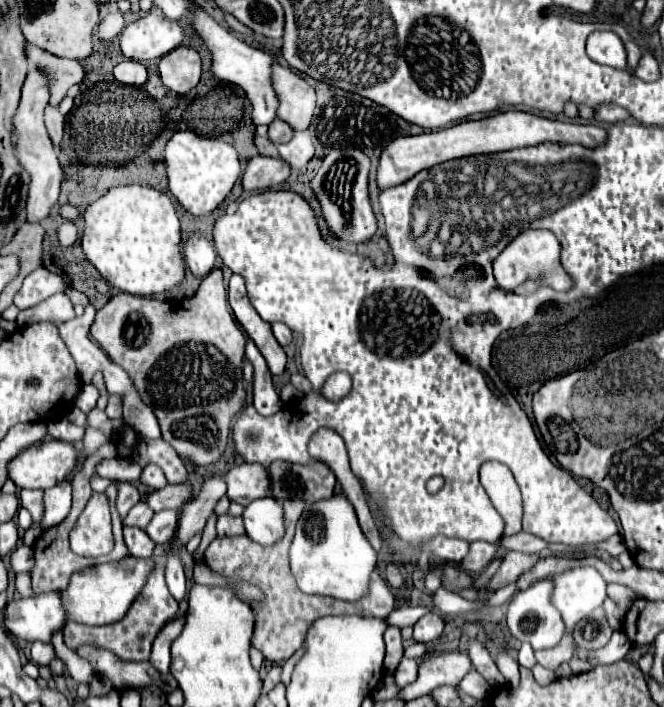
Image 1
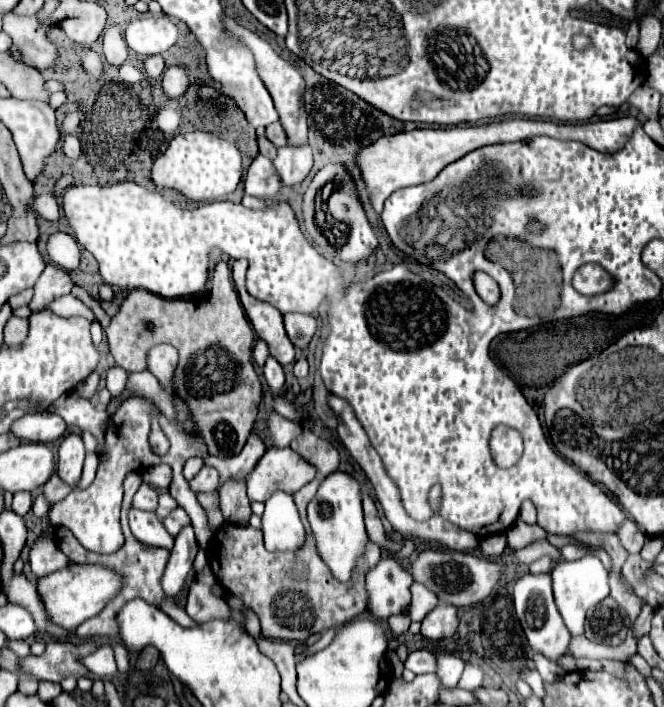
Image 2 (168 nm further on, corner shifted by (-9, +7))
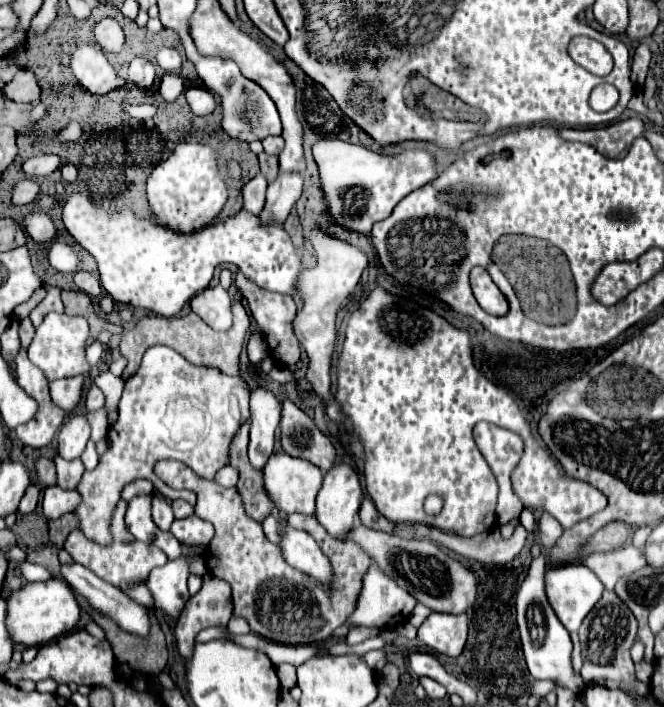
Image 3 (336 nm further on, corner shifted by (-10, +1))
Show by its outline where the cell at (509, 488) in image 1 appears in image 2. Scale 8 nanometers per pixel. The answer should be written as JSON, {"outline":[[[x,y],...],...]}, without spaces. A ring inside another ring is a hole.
{"outline":[[[523,501],[521,511],[519,511],[519,519],[523,519],[523,521],[529,525],[537,523],[537,511],[531,501]]]}

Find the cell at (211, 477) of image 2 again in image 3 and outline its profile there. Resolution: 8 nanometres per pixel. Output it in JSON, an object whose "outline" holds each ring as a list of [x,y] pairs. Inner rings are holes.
{"outline":[[[232,465],[222,467],[222,469],[216,473],[216,479],[214,479],[214,481],[220,483],[220,485],[224,485],[224,487],[232,487],[232,485],[236,485],[236,481],[238,481],[236,467],[232,467]]]}

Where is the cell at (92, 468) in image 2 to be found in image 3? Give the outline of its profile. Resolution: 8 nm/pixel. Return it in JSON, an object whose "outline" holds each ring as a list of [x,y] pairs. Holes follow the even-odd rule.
{"outline":[[[60,455],[54,457],[56,461],[56,473],[58,473],[58,485],[62,489],[74,489],[84,473],[84,465],[80,459],[76,461],[64,461]]]}

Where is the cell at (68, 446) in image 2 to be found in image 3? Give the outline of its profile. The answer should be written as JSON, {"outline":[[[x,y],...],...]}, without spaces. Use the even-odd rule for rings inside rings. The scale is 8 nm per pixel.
{"outline":[[[72,413],[58,431],[58,455],[64,459],[76,459],[82,455],[90,439],[90,423],[84,413]]]}

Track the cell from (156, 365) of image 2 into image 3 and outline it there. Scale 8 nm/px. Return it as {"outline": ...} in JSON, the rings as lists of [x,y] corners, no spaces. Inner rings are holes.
{"outline":[[[154,345],[144,353],[144,359],[140,363],[140,369],[134,373],[132,379],[126,379],[124,385],[124,393],[120,399],[120,415],[118,421],[110,427],[108,431],[108,451],[104,453],[104,457],[100,459],[98,467],[94,471],[86,471],[78,491],[82,495],[82,503],[76,509],[76,513],[80,515],[80,529],[84,531],[86,537],[94,539],[100,545],[108,545],[110,543],[110,517],[112,511],[116,507],[116,501],[120,501],[120,489],[134,481],[134,479],[148,479],[154,483],[154,487],[166,497],[166,499],[184,499],[188,503],[196,503],[196,493],[194,491],[176,491],[170,489],[166,483],[162,483],[156,475],[154,475],[154,463],[158,459],[178,459],[182,463],[186,463],[196,475],[204,477],[204,479],[214,479],[214,475],[218,473],[218,469],[222,469],[224,465],[228,465],[228,449],[232,443],[232,437],[236,435],[236,429],[240,429],[242,423],[246,423],[250,419],[250,411],[248,411],[248,383],[236,375],[226,375],[220,373],[218,369],[208,369],[208,367],[196,367],[192,363],[188,363],[180,353],[176,353],[174,349],[168,349],[164,345]]]}

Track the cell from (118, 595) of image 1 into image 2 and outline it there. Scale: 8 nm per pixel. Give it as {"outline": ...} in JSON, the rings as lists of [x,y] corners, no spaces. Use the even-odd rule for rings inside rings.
{"outline":[[[67,565],[39,581],[39,595],[47,607],[47,613],[51,619],[65,627],[65,629],[75,629],[81,625],[85,619],[91,619],[103,611],[103,607],[117,597],[119,589],[123,587],[123,575],[117,575],[115,569],[103,567],[103,565]]]}

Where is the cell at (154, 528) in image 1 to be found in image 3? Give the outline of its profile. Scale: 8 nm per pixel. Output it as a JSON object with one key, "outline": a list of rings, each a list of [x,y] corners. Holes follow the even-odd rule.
{"outline":[[[192,515],[192,517],[186,517],[186,519],[176,519],[172,523],[172,529],[170,533],[180,541],[180,543],[186,543],[186,545],[208,545],[212,535],[214,535],[214,527],[200,519],[198,515]]]}

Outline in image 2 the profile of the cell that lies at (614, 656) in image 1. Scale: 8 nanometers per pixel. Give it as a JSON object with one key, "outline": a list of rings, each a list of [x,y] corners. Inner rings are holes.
{"outline":[[[585,555],[577,561],[561,561],[559,565],[553,567],[551,571],[551,577],[553,577],[553,593],[555,593],[555,605],[569,629],[569,633],[573,637],[577,635],[583,635],[585,631],[585,622],[583,625],[574,626],[573,615],[585,615],[587,617],[587,611],[589,607],[593,605],[593,597],[607,597],[609,595],[609,577],[607,577],[607,571],[601,563],[599,557],[595,555]]]}

